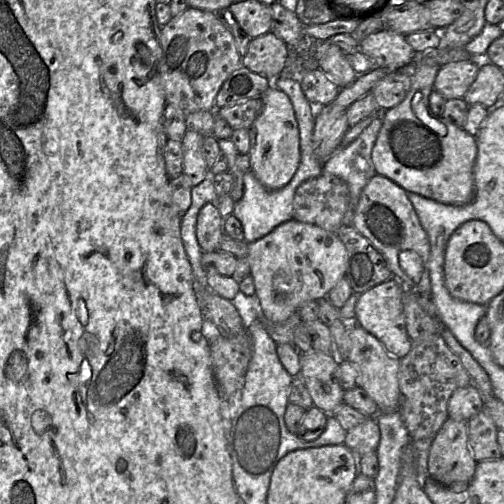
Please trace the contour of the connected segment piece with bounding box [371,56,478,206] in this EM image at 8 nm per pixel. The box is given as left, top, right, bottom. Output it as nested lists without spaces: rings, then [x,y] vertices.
[[[416,58],[410,69],[410,89],[397,106],[382,112],[382,127],[371,158],[376,173],[392,180],[407,192],[436,202],[461,206],[475,198],[473,168],[477,142],[463,128],[436,116],[429,107],[429,95],[440,66],[432,58]]]

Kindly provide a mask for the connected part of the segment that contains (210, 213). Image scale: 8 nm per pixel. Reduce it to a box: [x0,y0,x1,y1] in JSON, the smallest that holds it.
[196,203,223,252]

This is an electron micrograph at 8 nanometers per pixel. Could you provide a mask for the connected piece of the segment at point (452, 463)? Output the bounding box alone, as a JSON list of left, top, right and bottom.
[428,417,476,487]

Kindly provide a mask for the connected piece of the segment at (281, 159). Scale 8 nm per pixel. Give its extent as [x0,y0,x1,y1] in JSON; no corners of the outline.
[249,85,300,190]

